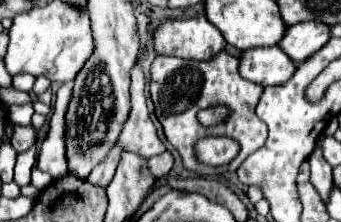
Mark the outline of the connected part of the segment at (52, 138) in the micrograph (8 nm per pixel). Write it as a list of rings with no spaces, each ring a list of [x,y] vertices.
[[[65,82],[57,90],[53,116],[49,120],[51,128],[49,128],[49,134],[43,140],[39,154],[37,154],[37,168],[41,172],[47,172],[53,180],[63,178],[67,174],[63,134],[65,134],[65,112],[67,112],[67,104],[69,104],[69,98],[71,98],[71,90],[73,90],[73,82]]]

